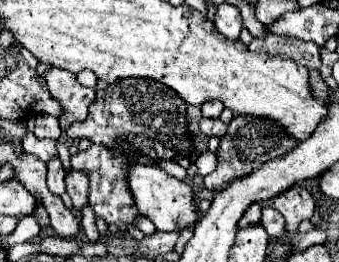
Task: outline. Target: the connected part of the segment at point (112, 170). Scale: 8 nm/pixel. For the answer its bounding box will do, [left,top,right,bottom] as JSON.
[71,145,139,225]

